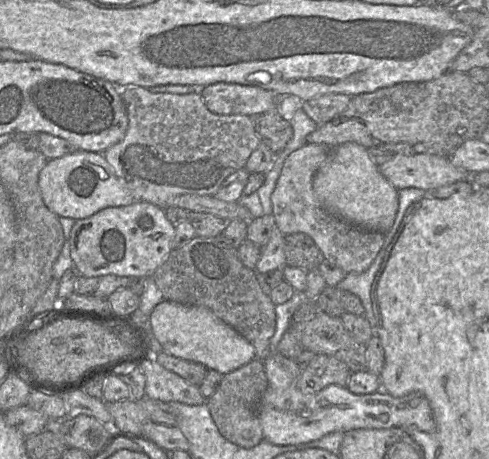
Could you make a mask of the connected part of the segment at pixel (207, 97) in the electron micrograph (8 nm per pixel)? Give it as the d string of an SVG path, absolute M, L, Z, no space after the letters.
M219 82L200 90L209 111L218 115L256 115L276 108L279 95L257 86Z

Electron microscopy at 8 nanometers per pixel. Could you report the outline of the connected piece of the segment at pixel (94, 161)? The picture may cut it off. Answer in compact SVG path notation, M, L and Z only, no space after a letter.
M84 150L49 159L39 174L39 188L43 201L51 212L58 217L74 220L88 218L108 207L127 206L136 202L103 153Z

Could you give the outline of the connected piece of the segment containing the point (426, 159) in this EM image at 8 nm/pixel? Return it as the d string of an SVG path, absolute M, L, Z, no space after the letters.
M395 153L381 164L381 174L397 189L429 191L458 181L471 183L472 174L455 167L447 156Z

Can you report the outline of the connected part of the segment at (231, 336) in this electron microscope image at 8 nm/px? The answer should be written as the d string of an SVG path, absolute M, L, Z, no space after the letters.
M164 299L150 315L152 333L167 353L203 364L222 374L229 373L256 358L254 346L210 309Z

